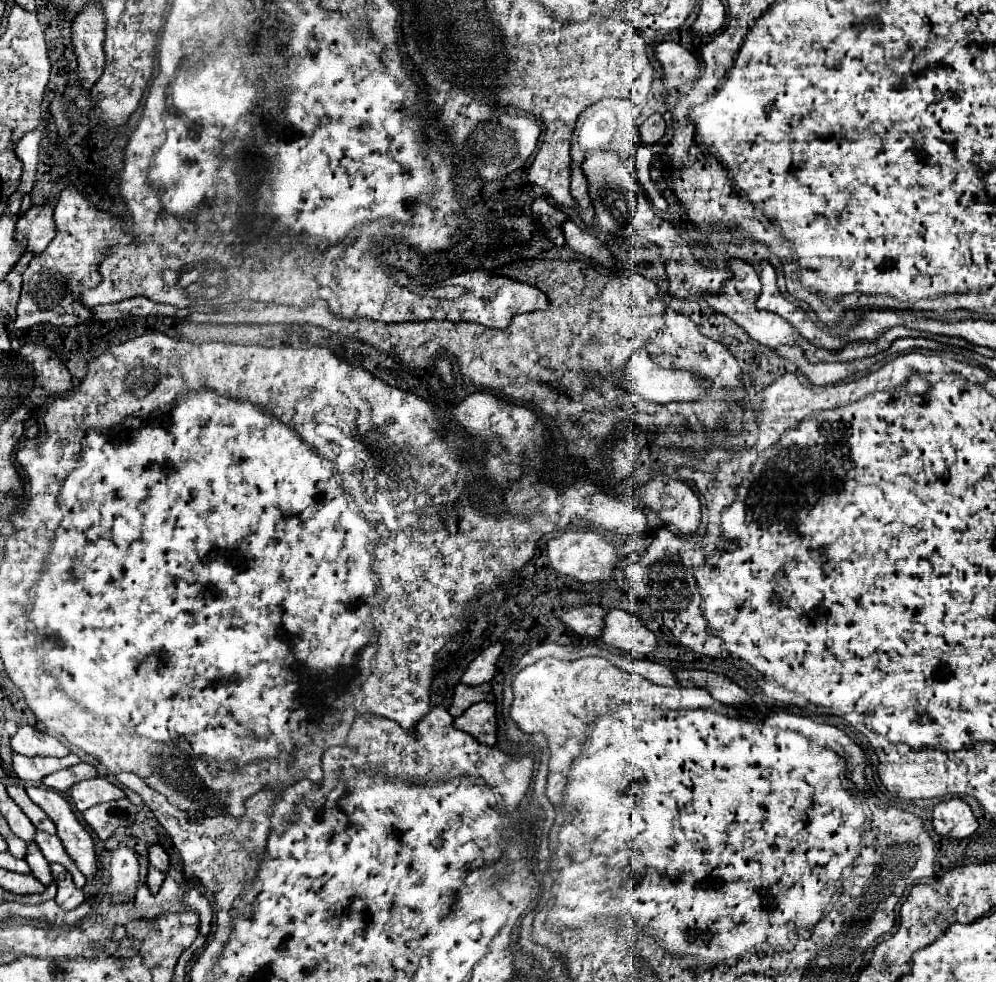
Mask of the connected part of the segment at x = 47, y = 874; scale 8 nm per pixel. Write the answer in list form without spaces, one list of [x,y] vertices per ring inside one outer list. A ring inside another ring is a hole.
[[[29,844],[27,846],[27,856],[25,856],[27,864],[31,866],[31,872],[33,876],[43,882],[45,886],[49,886],[53,882],[53,876],[51,876],[51,868],[49,868],[49,862],[45,860],[45,856],[41,854],[39,846],[37,844]]]

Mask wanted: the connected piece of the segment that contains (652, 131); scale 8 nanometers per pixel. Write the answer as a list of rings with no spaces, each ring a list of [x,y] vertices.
[[[653,114],[641,124],[641,140],[645,144],[657,144],[663,134],[665,134],[665,120],[661,114]]]

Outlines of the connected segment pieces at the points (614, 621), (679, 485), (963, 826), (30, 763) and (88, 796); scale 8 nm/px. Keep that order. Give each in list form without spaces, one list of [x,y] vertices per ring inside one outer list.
[[[611,610],[605,616],[603,642],[631,654],[647,656],[657,646],[657,636],[635,616],[625,610]]]
[[[663,478],[663,500],[659,516],[665,524],[677,526],[685,534],[693,534],[701,523],[701,513],[695,494],[685,488],[685,482]]]
[[[961,798],[943,800],[933,810],[933,828],[941,838],[963,840],[977,830],[977,820],[971,808]]]
[[[13,754],[13,770],[21,780],[41,782],[45,776],[79,764],[79,756],[67,754],[63,758],[27,758],[21,754]]]
[[[91,778],[91,780],[83,780],[75,784],[71,788],[71,798],[77,810],[83,812],[101,802],[113,802],[117,798],[125,798],[125,794],[121,788],[111,784],[107,778]]]

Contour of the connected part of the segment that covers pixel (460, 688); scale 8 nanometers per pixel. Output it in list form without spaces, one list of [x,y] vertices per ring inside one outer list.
[[[457,684],[455,686],[455,696],[449,706],[451,716],[461,716],[471,704],[483,702],[483,700],[493,700],[491,696],[491,684],[481,684],[481,686],[467,686],[467,684]]]

